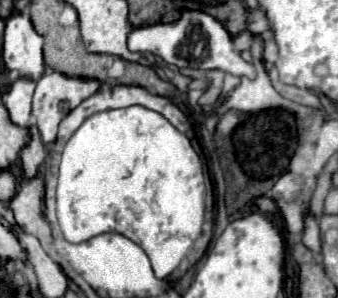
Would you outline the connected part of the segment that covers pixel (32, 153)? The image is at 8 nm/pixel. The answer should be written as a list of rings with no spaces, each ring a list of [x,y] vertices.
[[[31,126],[31,142],[21,152],[23,174],[27,178],[35,176],[39,172],[39,166],[43,160],[45,160],[45,148],[43,148],[43,142],[39,138],[39,130],[35,130],[35,126]]]

